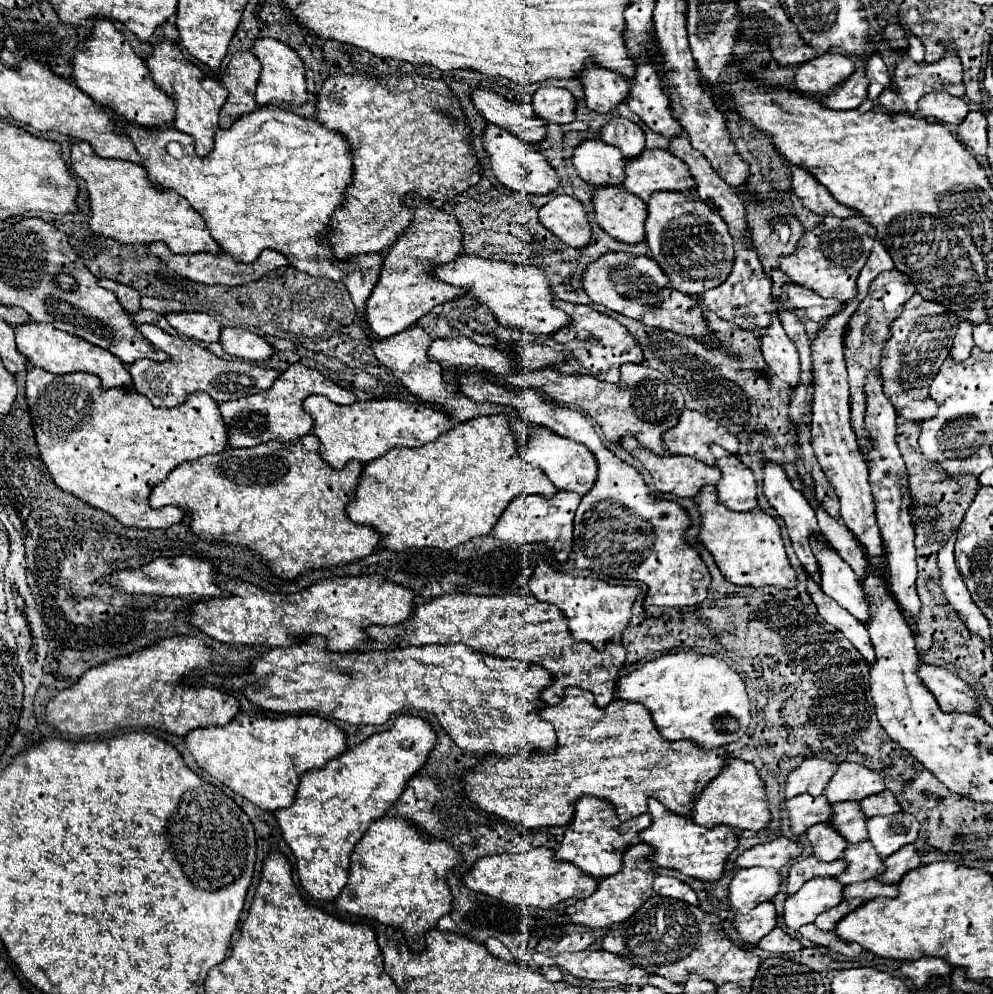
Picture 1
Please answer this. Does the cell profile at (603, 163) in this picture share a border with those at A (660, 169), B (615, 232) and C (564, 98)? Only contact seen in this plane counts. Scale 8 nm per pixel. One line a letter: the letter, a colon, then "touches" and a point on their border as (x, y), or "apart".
A: touches (625, 172)
B: touches (608, 186)
C: apart

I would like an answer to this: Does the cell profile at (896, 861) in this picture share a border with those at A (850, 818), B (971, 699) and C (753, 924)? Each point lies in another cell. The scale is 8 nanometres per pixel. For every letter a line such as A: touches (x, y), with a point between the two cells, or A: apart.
A: apart
B: apart
C: apart

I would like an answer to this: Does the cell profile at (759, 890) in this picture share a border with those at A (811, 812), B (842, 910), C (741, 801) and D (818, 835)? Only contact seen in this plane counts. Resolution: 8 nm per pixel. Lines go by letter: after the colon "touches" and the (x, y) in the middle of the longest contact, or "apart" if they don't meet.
A: apart
B: apart
C: apart
D: apart

